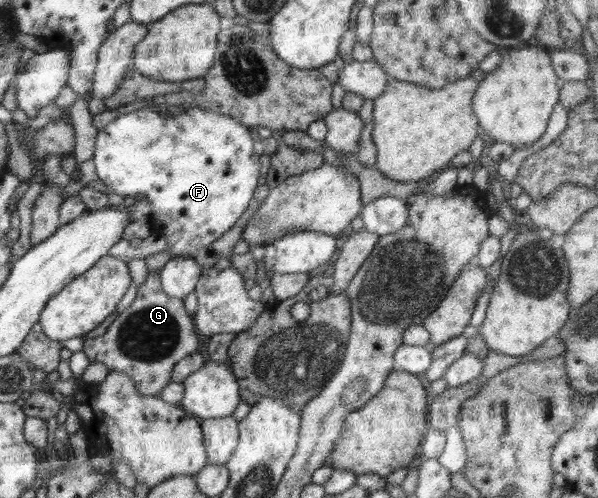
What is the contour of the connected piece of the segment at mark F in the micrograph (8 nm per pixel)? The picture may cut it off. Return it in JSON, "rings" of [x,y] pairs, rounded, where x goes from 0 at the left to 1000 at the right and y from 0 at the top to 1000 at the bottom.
{"rings":[[[318,211],[309,225],[274,237],[239,215],[191,237],[162,265],[156,321],[166,361],[184,386],[247,400],[254,412],[256,472],[274,476],[274,504],[284,508],[286,520],[324,520],[331,500],[365,484],[415,420],[436,351],[435,311],[425,307],[423,285],[416,255],[385,231]]]}

